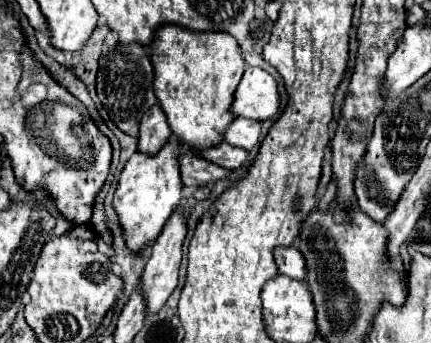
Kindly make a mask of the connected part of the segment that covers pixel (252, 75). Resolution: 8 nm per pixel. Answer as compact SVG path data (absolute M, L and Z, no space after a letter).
M246 68L232 102L232 114L254 118L254 120L268 120L274 118L280 110L280 94L278 82L262 68Z

